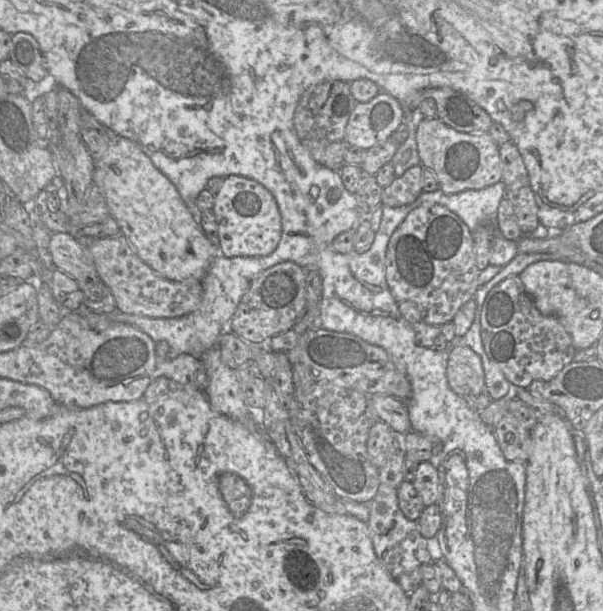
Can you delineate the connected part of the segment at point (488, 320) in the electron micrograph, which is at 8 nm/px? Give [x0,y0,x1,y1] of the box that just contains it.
[481,276,576,389]

